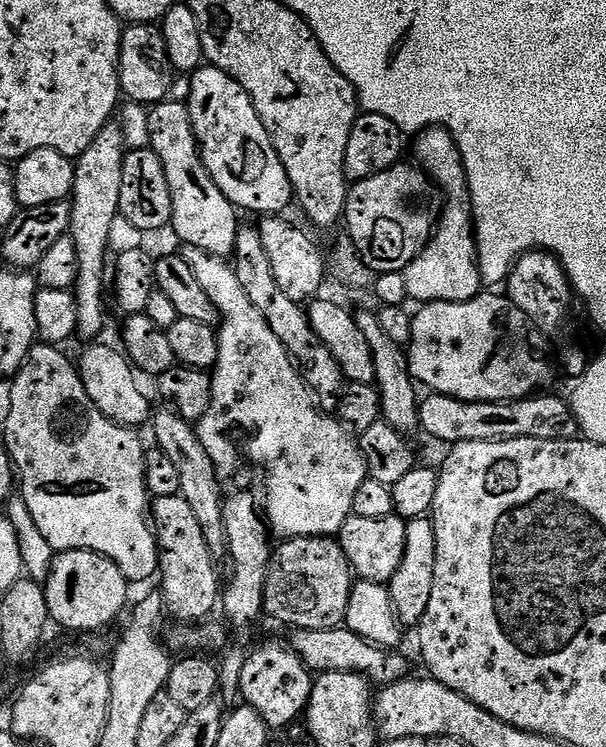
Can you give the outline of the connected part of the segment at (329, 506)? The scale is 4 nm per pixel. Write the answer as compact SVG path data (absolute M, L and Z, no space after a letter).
M185 247L182 255L186 266L190 266L190 270L194 270L194 278L198 278L198 282L202 285L202 290L206 290L206 298L210 298L210 302L214 302L218 317L218 362L210 372L212 397L210 398L210 406L206 410L206 414L195 425L198 438L202 446L206 448L206 454L210 456L210 462L214 464L217 473L221 477L226 478L226 476L235 474L236 463L240 460L240 452L236 449L235 432L240 431L244 435L244 448L248 451L249 458L256 464L265 464L268 467L268 512L266 508L266 520L270 525L271 535L273 537L280 536L279 539L281 541L306 538L307 536L335 537L342 530L342 526L348 521L349 516L352 515L354 494L358 494L358 486L362 486L362 482L368 479L368 467L364 461L363 454L360 453L359 443L353 439L348 429L340 423L335 415L325 412L317 404L316 397L312 394L312 389L308 387L299 367L294 363L292 357L288 355L286 346L278 338L278 334L274 334L274 330L270 330L266 318L262 318L262 313L258 311L258 306L254 306L254 302L250 302L250 297L246 295L246 289L242 287L242 282L238 282L238 274L235 267L225 257L215 256L201 248Z

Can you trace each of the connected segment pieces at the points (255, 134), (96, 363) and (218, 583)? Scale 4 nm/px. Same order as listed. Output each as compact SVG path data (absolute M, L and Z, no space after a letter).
M201 66L190 77L192 80L187 101L190 122L200 143L200 156L218 190L222 190L222 194L226 194L228 201L235 204L237 209L260 212L261 217L287 213L287 208L294 204L292 183L282 166L282 158L278 158L270 142L270 134L266 134L266 126L262 126L262 118L258 118L258 110L254 110L250 94L242 90L242 86L221 68Z
M92 342L88 349L78 359L78 371L86 394L90 394L90 402L106 414L115 424L122 424L126 428L139 429L139 424L147 425L150 420L148 400L140 389L137 373L134 371L127 355L119 347L111 348L108 344Z
M181 495L155 498L150 504L150 520L160 548L158 581L164 587L162 595L167 615L184 626L196 626L207 621L211 617L208 615L215 608L217 611L221 603L222 576L220 580L217 561L210 554L210 546L206 546L206 534L202 534L202 525L198 523L194 509Z

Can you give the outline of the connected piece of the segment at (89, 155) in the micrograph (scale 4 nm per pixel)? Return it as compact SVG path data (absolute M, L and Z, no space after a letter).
M110 122L102 126L98 138L94 138L94 142L90 142L90 146L86 146L84 153L75 161L68 235L74 238L74 247L78 249L78 278L74 295L78 306L78 332L81 337L99 337L96 335L104 328L104 288L106 292L106 273L110 268L110 226L120 216L125 155L123 126L120 122Z

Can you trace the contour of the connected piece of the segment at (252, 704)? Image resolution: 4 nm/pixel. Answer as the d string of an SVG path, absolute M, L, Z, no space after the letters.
M287 643L284 644L264 644L261 648L252 648L246 658L246 666L242 666L242 682L240 683L240 698L247 707L253 708L265 726L270 730L284 728L287 724L292 724L296 719L305 715L310 694L312 693L313 673L308 671L308 667L302 662L302 658Z

